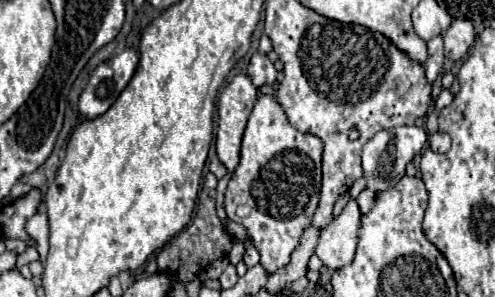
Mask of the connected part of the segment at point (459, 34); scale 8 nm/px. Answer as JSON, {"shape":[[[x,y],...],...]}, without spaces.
{"shape":[[[456,19],[450,29],[442,35],[444,39],[444,53],[450,61],[460,61],[466,57],[468,49],[472,47],[476,33],[468,19]]]}

